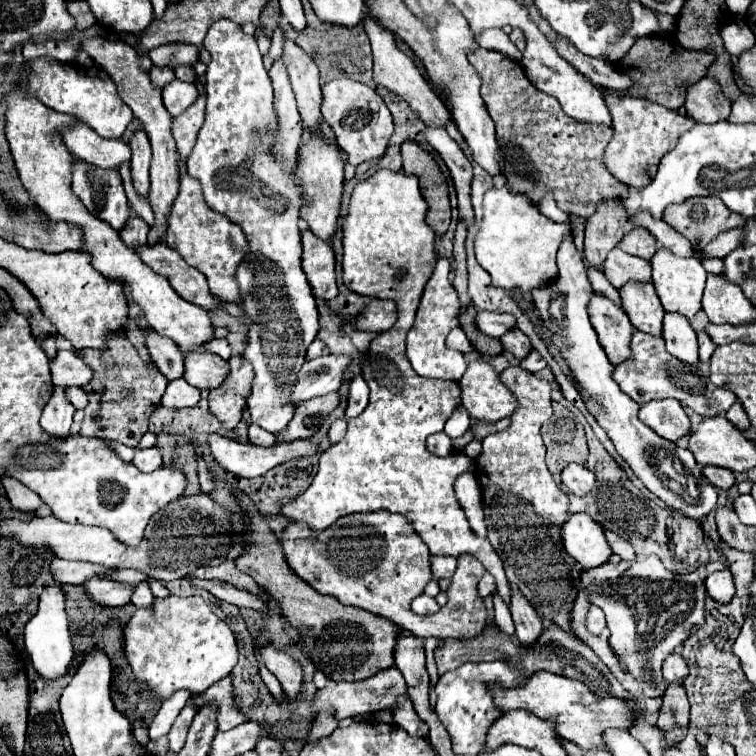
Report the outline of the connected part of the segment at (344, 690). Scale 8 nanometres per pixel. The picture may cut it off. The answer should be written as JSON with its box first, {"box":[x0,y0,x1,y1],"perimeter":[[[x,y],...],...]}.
{"box":[313,667,407,719],"perimeter":[[[391,667],[385,669],[381,673],[377,673],[375,677],[369,677],[367,681],[357,681],[357,683],[347,683],[347,681],[339,681],[339,683],[329,683],[325,689],[317,691],[317,697],[313,701],[313,711],[333,711],[337,719],[345,719],[345,717],[355,717],[355,715],[367,715],[367,713],[375,713],[381,709],[391,709],[395,707],[397,697],[403,697],[407,693],[405,687],[405,679],[399,673],[399,669]]]}

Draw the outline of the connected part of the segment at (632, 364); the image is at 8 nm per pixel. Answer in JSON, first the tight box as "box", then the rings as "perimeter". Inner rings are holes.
{"box":[613,331,737,417],"perimeter":[[[637,331],[631,339],[631,359],[627,359],[625,363],[615,367],[613,379],[639,405],[643,405],[647,401],[655,401],[655,399],[673,397],[703,417],[725,415],[727,409],[737,401],[735,393],[727,391],[723,387],[715,387],[709,381],[709,377],[701,375],[699,367],[683,365],[683,361],[677,361],[675,357],[671,357],[667,353],[665,341],[661,337],[653,337],[653,335],[641,333],[641,331]]]}

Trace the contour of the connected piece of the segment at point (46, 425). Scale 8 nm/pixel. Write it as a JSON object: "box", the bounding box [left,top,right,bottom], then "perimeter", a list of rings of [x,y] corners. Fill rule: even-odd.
{"box":[41,387,75,437],"perimeter":[[[55,387],[49,403],[43,409],[41,415],[41,427],[55,437],[67,437],[71,427],[71,417],[75,413],[75,407],[69,403],[65,395],[65,387]]]}

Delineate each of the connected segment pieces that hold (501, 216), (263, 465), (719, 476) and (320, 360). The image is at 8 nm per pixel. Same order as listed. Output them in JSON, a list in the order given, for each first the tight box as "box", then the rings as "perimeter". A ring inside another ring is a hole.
[{"box":[475,187,571,291],"perimeter":[[[493,187],[485,193],[483,199],[483,221],[475,239],[475,255],[479,265],[491,275],[495,287],[503,289],[521,289],[531,291],[537,287],[543,287],[545,283],[551,283],[557,279],[557,249],[563,239],[571,237],[571,223],[555,223],[539,213],[535,205],[525,195],[513,195],[507,187]]]},{"box":[209,435,319,477],"perimeter":[[[211,435],[209,437],[209,447],[213,453],[213,459],[227,471],[231,471],[233,475],[239,477],[261,477],[267,471],[271,471],[273,467],[289,461],[289,459],[299,459],[299,457],[311,457],[319,451],[319,445],[313,443],[311,439],[301,439],[301,441],[287,441],[287,443],[277,443],[275,447],[257,447],[251,443],[239,443],[239,441],[231,441],[225,439],[221,435]]]},{"box":[703,465,735,491],"perimeter":[[[707,465],[707,467],[703,467],[703,475],[709,479],[711,485],[715,485],[717,489],[723,489],[723,491],[727,491],[729,487],[735,485],[735,475],[729,469]]]},{"box":[291,355,351,401],"perimeter":[[[327,355],[305,361],[297,375],[297,385],[291,387],[293,401],[307,401],[317,395],[333,393],[343,383],[343,373],[351,365],[351,357],[347,355]]]}]

